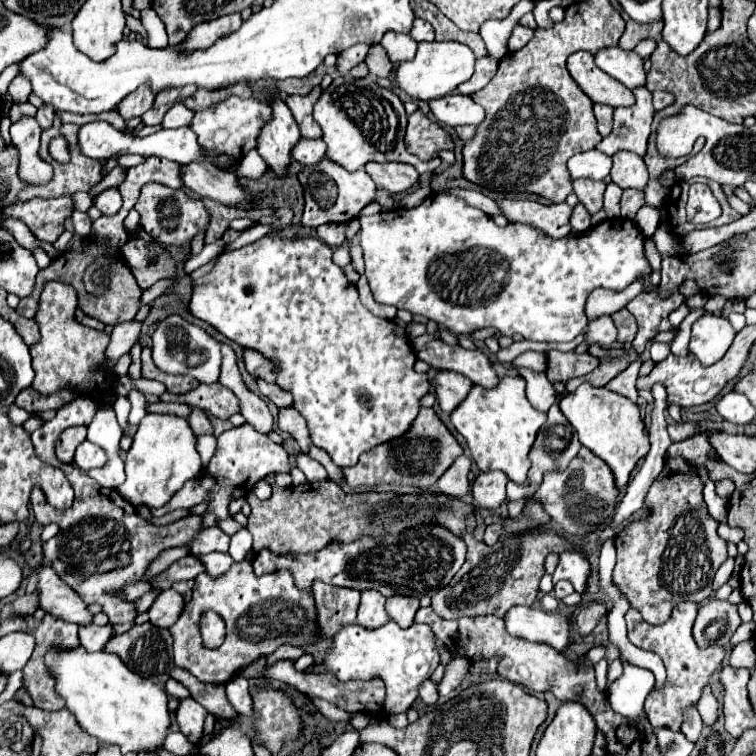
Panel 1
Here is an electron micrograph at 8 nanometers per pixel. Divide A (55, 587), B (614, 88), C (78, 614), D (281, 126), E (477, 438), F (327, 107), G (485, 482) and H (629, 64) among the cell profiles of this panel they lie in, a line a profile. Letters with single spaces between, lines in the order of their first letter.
A C
B
D
E
F
G
H

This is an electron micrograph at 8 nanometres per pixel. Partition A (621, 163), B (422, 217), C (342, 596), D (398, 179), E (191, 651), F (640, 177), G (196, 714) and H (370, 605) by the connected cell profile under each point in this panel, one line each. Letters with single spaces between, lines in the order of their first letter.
A F
B
C
D
E
G
H

